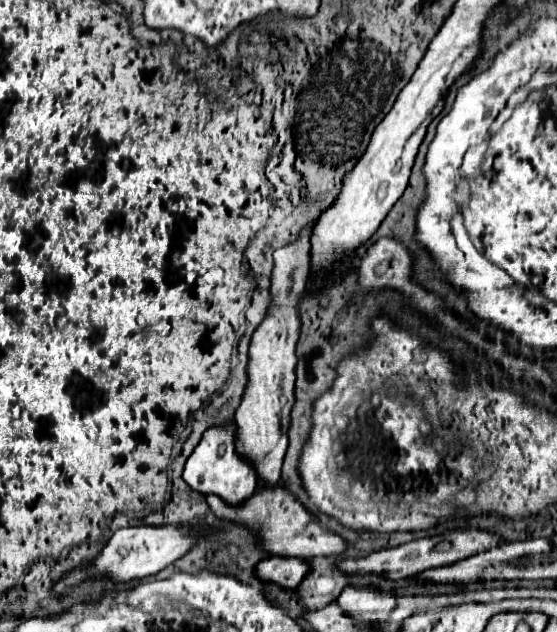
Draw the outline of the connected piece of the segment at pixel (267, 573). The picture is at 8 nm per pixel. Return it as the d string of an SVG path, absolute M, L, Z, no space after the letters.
M268 557L258 563L258 577L262 581L278 583L286 589L296 589L310 571L310 563L298 557Z

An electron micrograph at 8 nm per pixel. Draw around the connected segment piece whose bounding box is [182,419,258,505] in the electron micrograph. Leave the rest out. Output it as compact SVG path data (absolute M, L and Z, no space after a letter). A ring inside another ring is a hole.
M234 419L206 429L206 433L202 435L202 441L194 449L194 453L188 457L186 469L182 475L184 481L196 491L202 491L206 495L216 493L222 499L226 499L230 505L242 503L246 495L252 495L256 487L256 479L258 479L252 461L248 461L236 449L236 433L238 433L238 425Z

